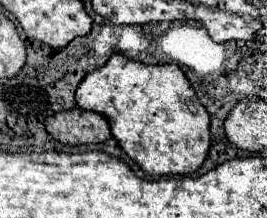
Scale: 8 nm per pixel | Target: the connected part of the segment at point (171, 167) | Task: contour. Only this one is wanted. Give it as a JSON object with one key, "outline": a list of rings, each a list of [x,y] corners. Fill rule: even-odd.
{"outline":[[[115,53],[103,67],[91,71],[81,81],[75,99],[81,109],[107,117],[121,149],[149,175],[195,173],[209,153],[209,113],[175,63],[145,65]]]}

